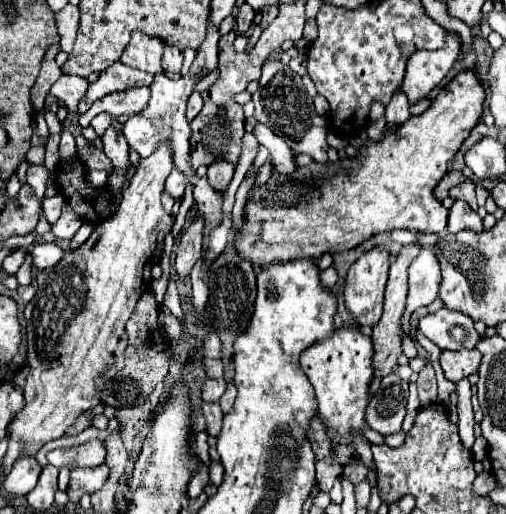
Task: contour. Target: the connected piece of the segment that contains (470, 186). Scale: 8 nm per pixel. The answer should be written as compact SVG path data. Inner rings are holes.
M471 179L463 181L461 185L455 185L449 189L449 195L451 199L463 199L467 201L473 209L477 209L477 201L475 201L475 183Z

